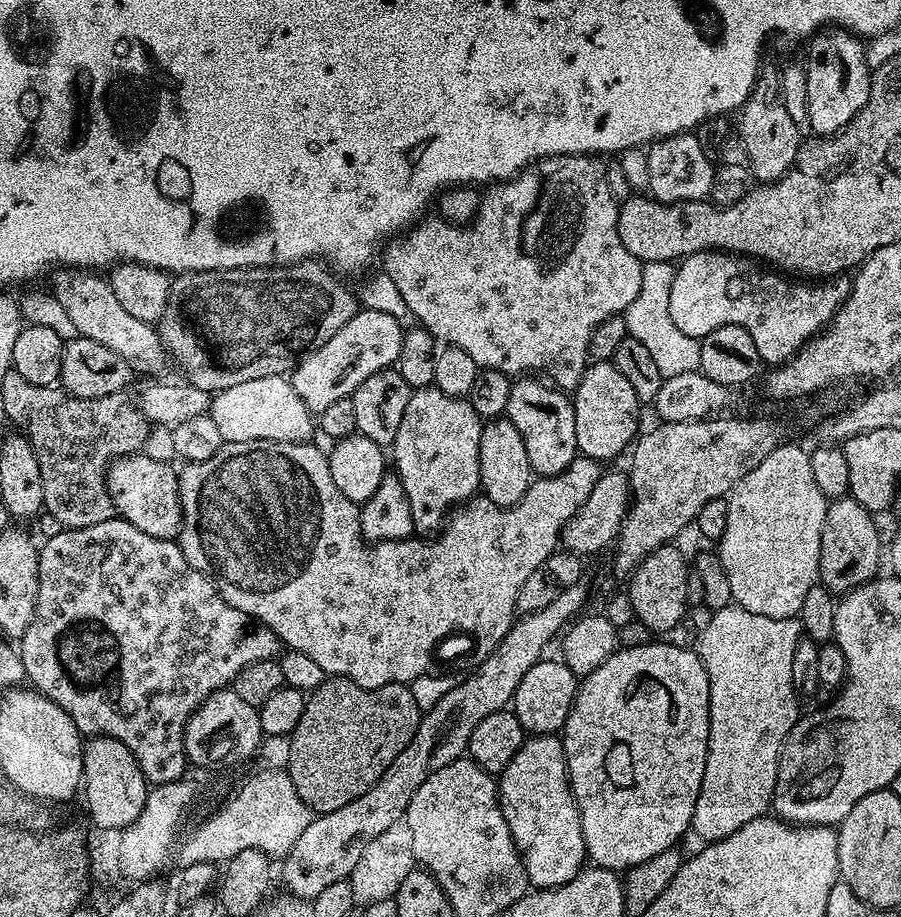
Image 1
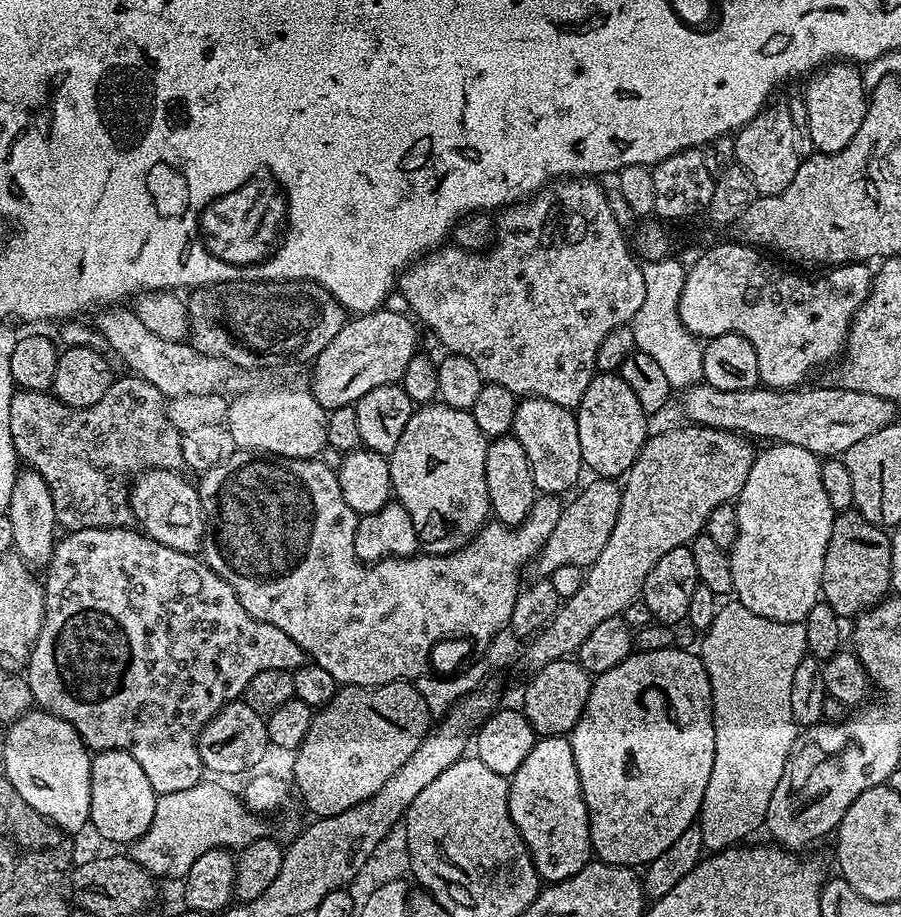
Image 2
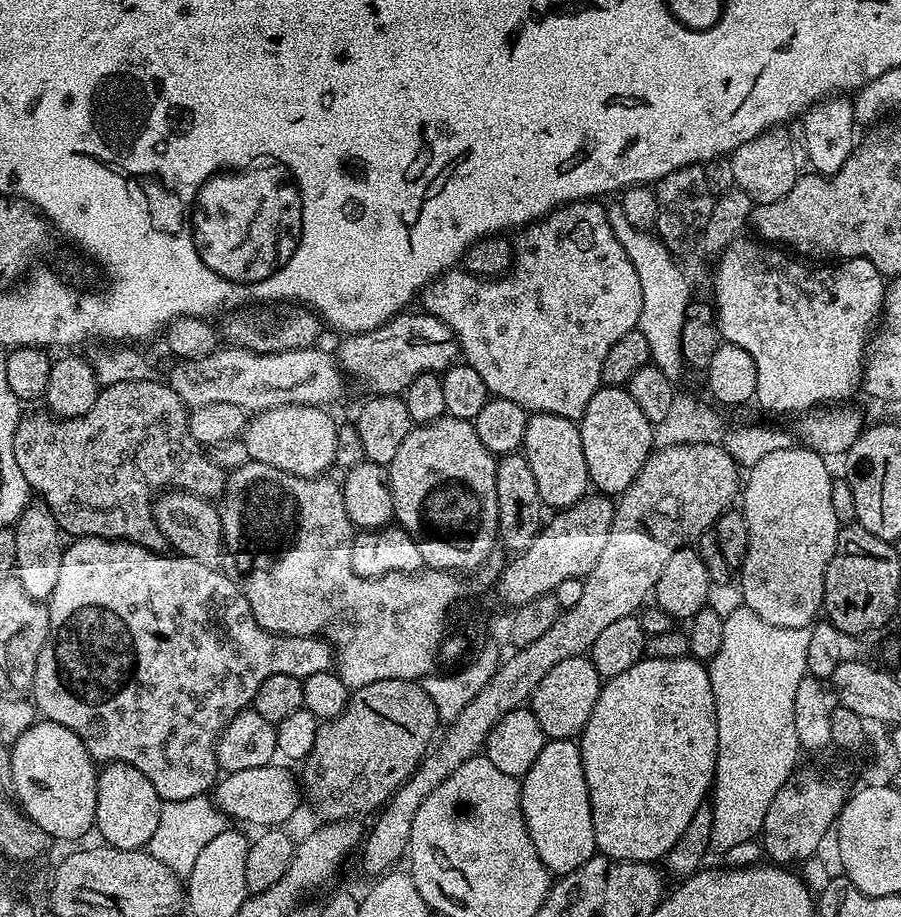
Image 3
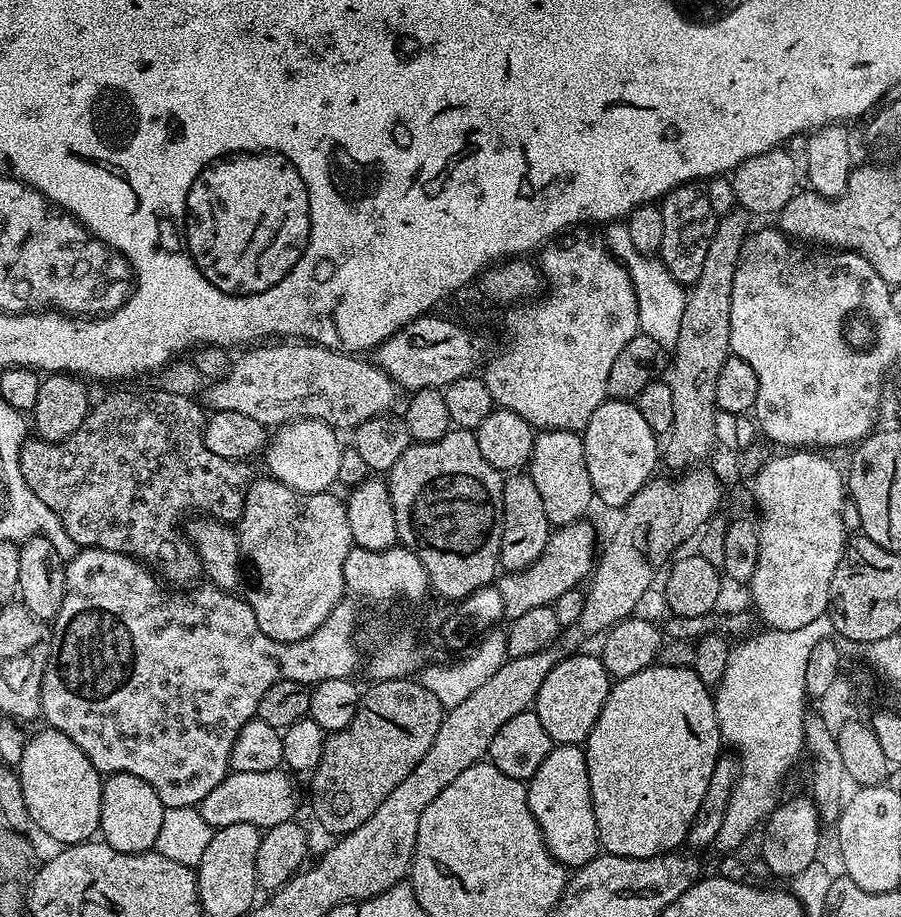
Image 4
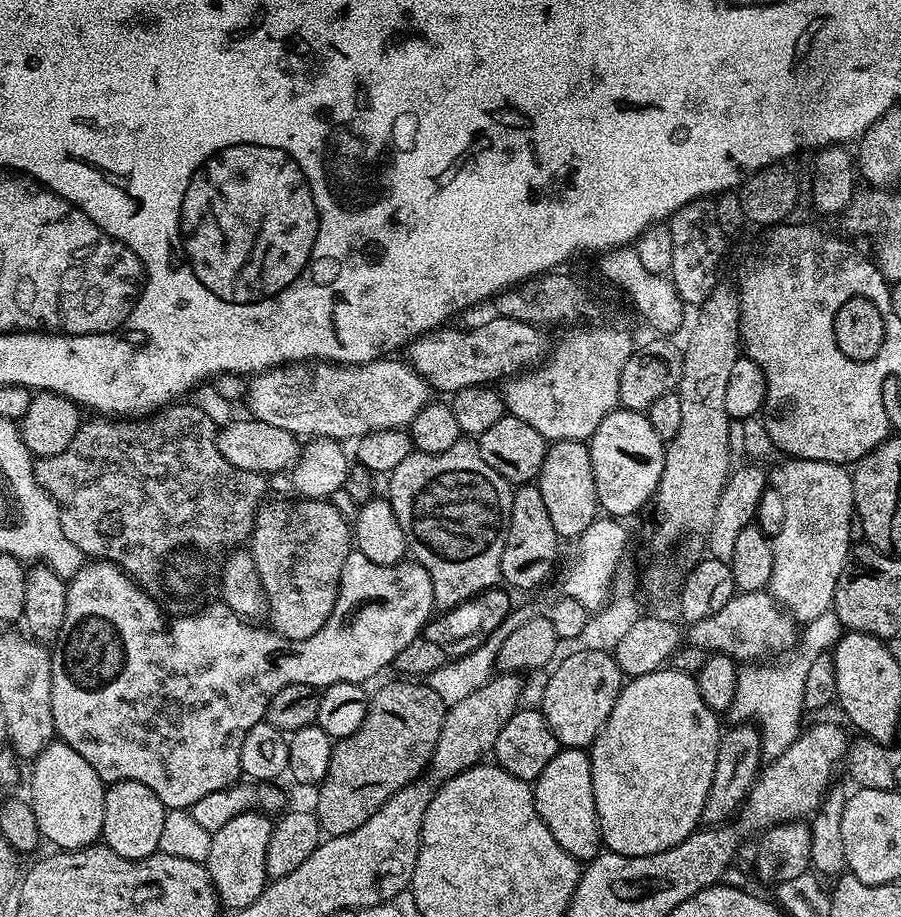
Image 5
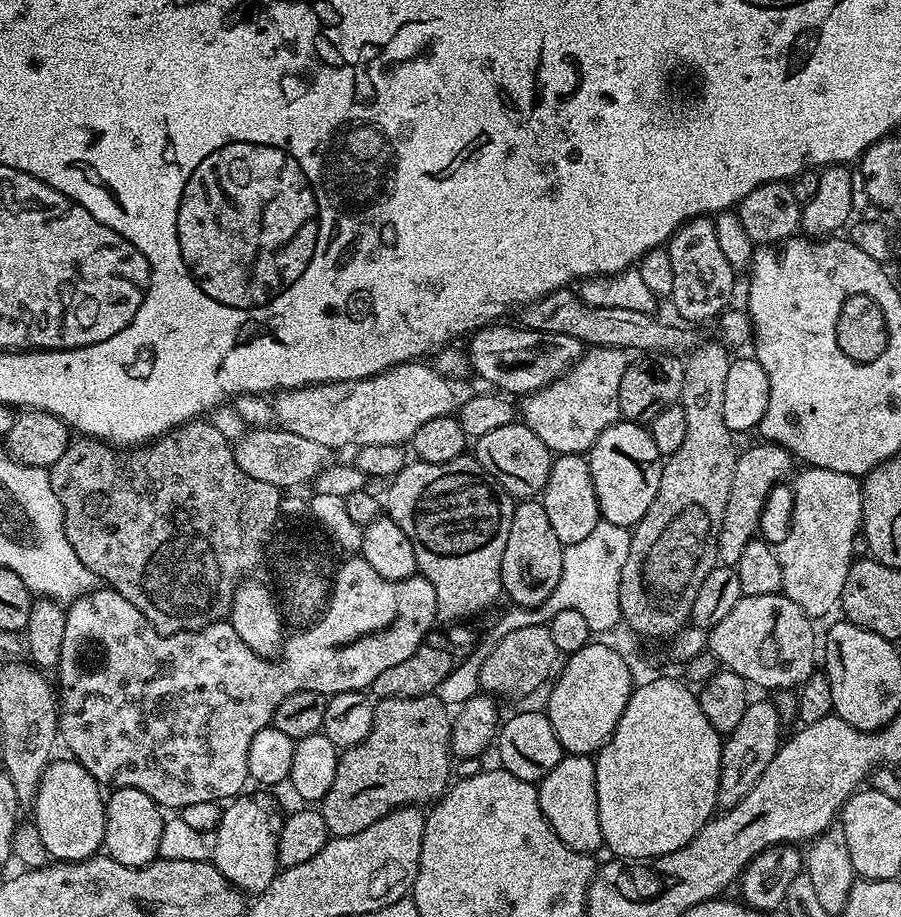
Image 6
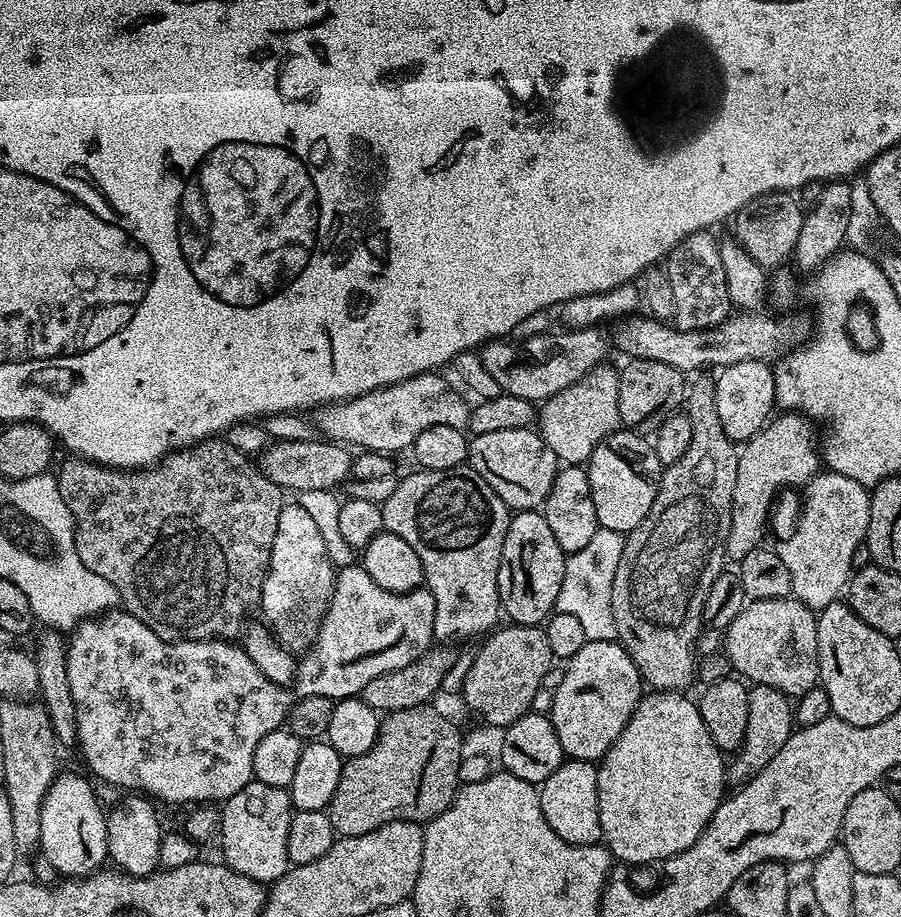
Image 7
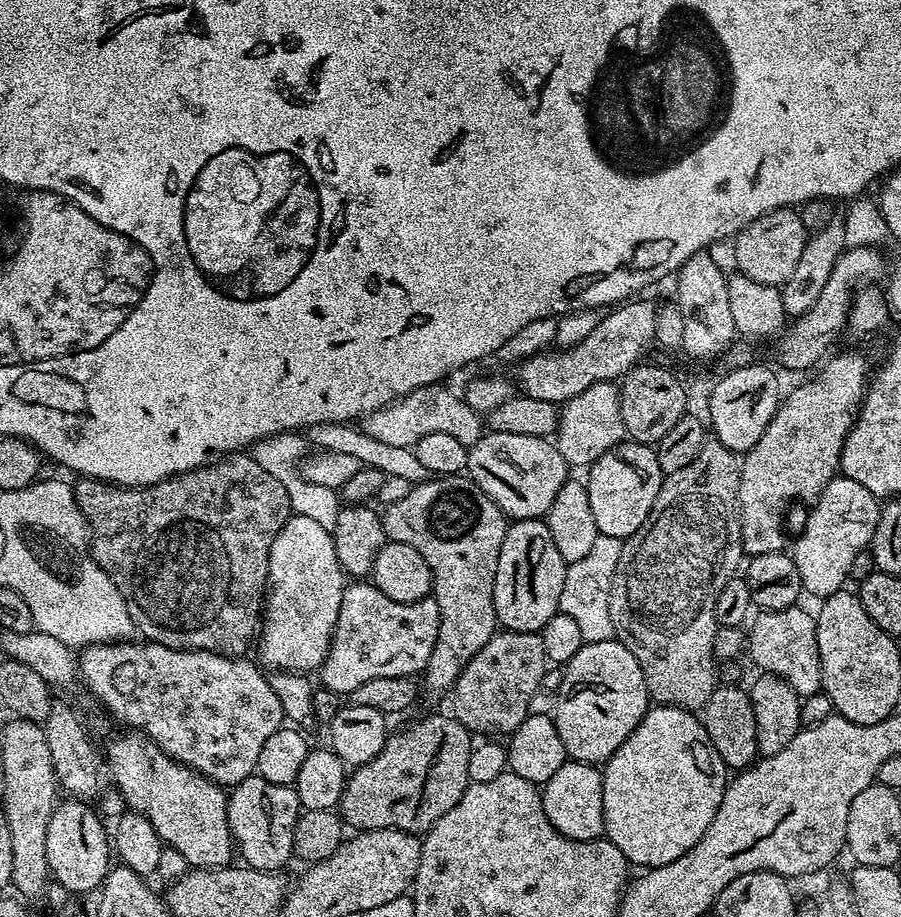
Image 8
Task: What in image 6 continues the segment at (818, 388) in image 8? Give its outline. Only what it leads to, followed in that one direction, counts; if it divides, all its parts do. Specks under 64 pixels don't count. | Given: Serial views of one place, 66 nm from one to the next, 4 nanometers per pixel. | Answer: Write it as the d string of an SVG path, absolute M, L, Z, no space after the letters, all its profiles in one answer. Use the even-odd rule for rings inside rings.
M759 442L753 448L739 453L734 466L734 478L730 482L730 498L726 498L726 510L722 514L722 530L718 530L716 555L719 563L734 566L742 556L742 550L757 535L760 519L764 516L764 507L768 504L768 495L772 487L787 474L793 471L794 457L780 444Z

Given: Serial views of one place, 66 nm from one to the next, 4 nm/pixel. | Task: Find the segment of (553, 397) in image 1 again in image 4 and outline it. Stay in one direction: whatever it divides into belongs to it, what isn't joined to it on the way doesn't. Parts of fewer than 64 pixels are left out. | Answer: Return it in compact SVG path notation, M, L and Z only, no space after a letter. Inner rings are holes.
M553 428L537 431L535 438L532 458L526 465L526 472L531 476L534 486L538 486L549 525L559 526L585 519L587 512L584 511L594 504L594 493L590 470L586 470L583 439L577 433Z

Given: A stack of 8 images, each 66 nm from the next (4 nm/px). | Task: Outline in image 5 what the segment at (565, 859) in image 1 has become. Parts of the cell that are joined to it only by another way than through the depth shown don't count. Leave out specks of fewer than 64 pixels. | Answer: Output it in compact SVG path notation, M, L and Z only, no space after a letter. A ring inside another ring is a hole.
M561 747L546 770L534 782L532 789L534 806L546 822L546 830L554 834L554 842L566 850L574 859L587 862L602 851L600 823L594 806L594 782L592 781L592 757L583 748Z

